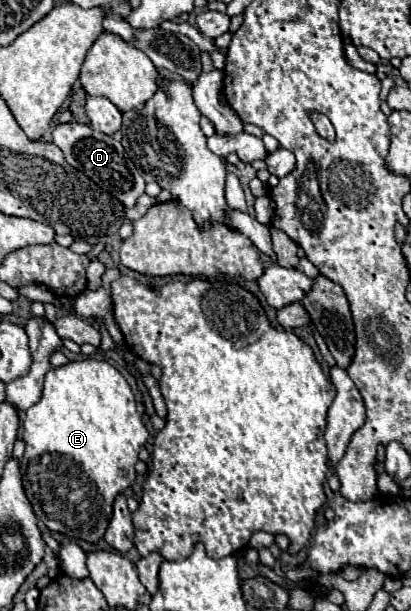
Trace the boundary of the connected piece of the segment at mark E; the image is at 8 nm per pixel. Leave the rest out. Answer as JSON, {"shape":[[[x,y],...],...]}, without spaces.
{"shape":[[[82,358],[52,368],[46,374],[40,402],[24,414],[22,440],[26,452],[20,472],[34,514],[48,530],[62,532],[76,540],[98,542],[108,528],[114,498],[136,480],[134,464],[138,462],[138,450],[148,440],[148,430],[136,410],[136,400],[126,378],[112,364],[96,358]]]}

